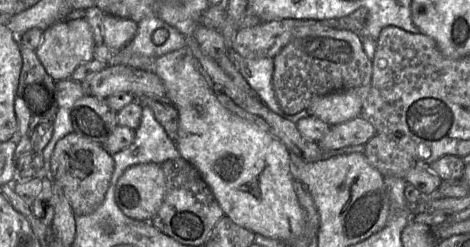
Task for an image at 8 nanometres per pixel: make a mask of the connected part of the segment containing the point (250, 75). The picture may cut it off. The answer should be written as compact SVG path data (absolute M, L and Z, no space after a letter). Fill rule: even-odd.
M235 56L235 62L246 82L261 101L273 112L296 123L301 118L309 116L307 110L294 115L285 113L280 107L273 87L274 57L245 59Z

